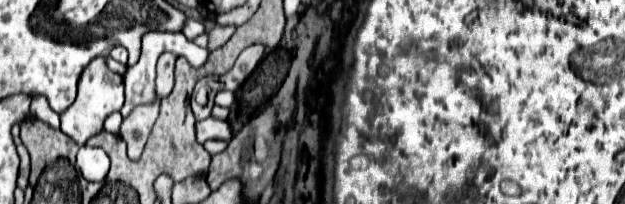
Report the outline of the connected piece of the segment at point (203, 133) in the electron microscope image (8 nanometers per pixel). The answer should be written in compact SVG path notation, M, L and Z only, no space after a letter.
M210 116L202 122L198 122L198 142L206 142L208 138L220 138L230 140L232 138L232 126L228 120Z

